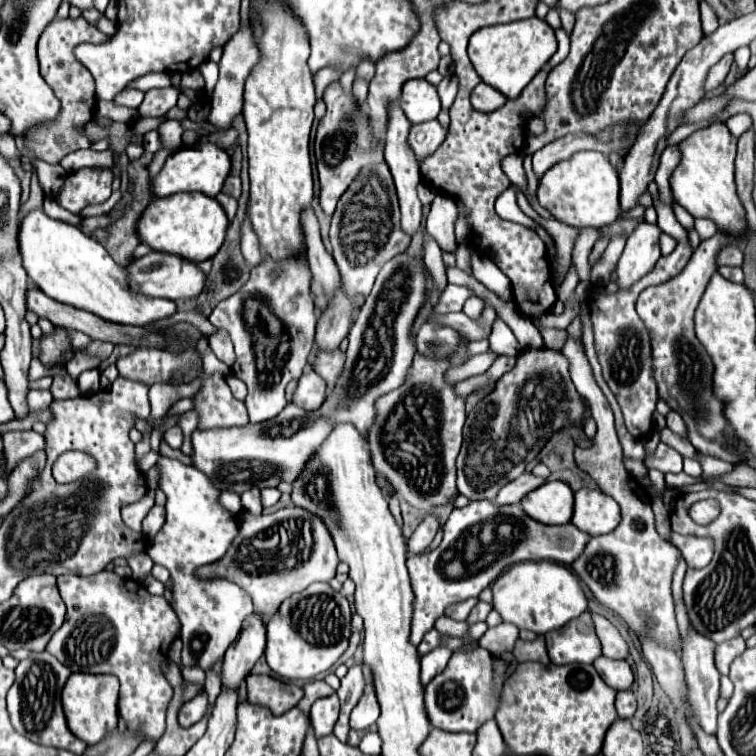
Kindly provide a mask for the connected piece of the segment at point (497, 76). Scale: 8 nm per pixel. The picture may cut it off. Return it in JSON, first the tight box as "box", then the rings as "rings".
{"box":[468,17,556,99],"rings":[[[530,17],[526,21],[512,21],[506,25],[490,25],[478,29],[470,37],[468,51],[482,81],[498,89],[508,99],[516,99],[544,67],[544,63],[548,63],[550,57],[556,53],[556,35],[546,21]]]}

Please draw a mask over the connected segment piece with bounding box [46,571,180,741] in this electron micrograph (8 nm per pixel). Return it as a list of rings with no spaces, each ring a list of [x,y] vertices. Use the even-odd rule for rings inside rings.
[[[100,571],[98,575],[80,577],[80,575],[60,575],[58,577],[60,595],[68,607],[66,621],[62,629],[54,633],[48,643],[48,651],[72,673],[92,673],[106,671],[120,679],[120,701],[118,711],[126,721],[128,729],[140,735],[144,741],[158,741],[166,731],[166,707],[172,699],[172,687],[160,671],[160,663],[166,659],[172,641],[180,635],[180,621],[174,609],[164,597],[150,595],[140,581],[122,579],[116,573]]]

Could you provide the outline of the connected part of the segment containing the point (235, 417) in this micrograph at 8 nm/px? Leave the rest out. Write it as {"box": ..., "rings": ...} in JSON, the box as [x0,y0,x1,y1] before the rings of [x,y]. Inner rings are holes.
{"box":[194,375,248,427],"rings":[[[214,375],[204,381],[200,393],[196,393],[194,409],[200,413],[200,427],[240,427],[248,423],[246,405],[230,393],[222,375]]]}

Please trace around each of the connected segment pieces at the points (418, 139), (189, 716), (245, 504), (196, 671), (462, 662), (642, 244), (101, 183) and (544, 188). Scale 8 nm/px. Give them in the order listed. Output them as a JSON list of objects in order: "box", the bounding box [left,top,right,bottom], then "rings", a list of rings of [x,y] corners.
[{"box":[410,119,448,161],"rings":[[[438,119],[434,121],[426,121],[426,123],[418,123],[410,129],[410,147],[416,153],[416,159],[422,161],[422,157],[432,155],[446,139],[448,135],[448,127],[444,127]]]},{"box":[178,693,208,727],"rings":[[[198,693],[194,699],[186,701],[178,713],[178,723],[180,727],[190,727],[194,723],[198,723],[202,719],[202,715],[206,713],[208,707],[208,697],[206,693]]]},{"box":[242,489,262,515],"rings":[[[254,489],[254,491],[246,491],[242,495],[242,509],[246,513],[252,513],[252,515],[260,515],[262,513],[262,505],[260,505],[260,491]]]},{"box":[182,667,206,691],"rings":[[[182,667],[182,677],[188,681],[188,683],[194,683],[200,687],[200,691],[204,691],[204,681],[206,681],[206,675],[200,667]]]},{"box":[426,647,500,733],"rings":[[[476,647],[472,651],[462,651],[462,649],[454,651],[446,669],[426,685],[426,713],[430,715],[430,723],[442,731],[468,731],[468,733],[478,731],[482,723],[494,719],[494,713],[500,705],[500,695],[494,693],[492,679],[494,679],[494,657],[488,649]]]},{"box":[616,223,660,289],"rings":[[[640,223],[626,241],[626,249],[616,265],[616,285],[618,289],[630,289],[638,279],[650,273],[660,259],[660,227],[650,223]]]},{"box":[56,169,112,215],"rings":[[[80,169],[70,173],[56,195],[56,203],[76,215],[88,205],[104,203],[112,193],[112,169]]]},{"box":[538,151,620,229],"rings":[[[580,151],[580,155],[572,155],[572,159],[566,159],[554,167],[550,167],[538,185],[538,203],[550,211],[550,215],[566,225],[572,227],[594,227],[602,229],[606,225],[612,225],[620,217],[620,177],[618,169],[610,163],[610,159],[598,151]]]}]

